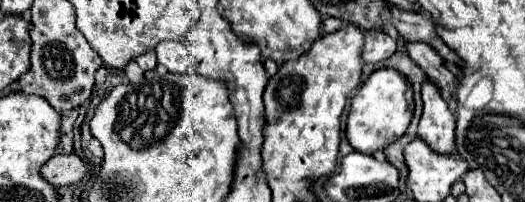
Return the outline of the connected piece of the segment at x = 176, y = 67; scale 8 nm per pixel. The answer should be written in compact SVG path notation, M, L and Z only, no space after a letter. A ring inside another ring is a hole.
M162 41L156 47L156 55L158 55L158 63L162 63L168 71L172 73L190 73L190 63L184 63L182 59L188 55L184 43L180 41Z

